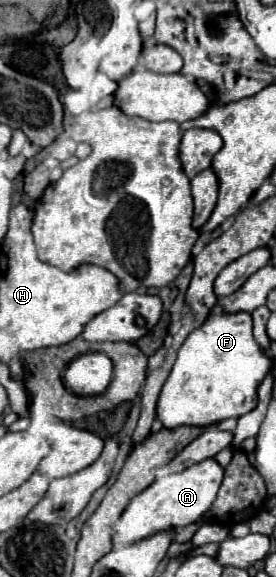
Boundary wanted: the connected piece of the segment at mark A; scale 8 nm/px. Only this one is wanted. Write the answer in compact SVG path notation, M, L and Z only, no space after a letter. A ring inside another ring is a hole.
M204 459L202 463L196 463L194 467L188 467L178 473L168 473L166 467L168 465L157 471L154 483L142 493L138 493L122 513L120 521L114 525L114 545L134 543L156 531L198 521L214 503L224 475L224 469L216 459Z

